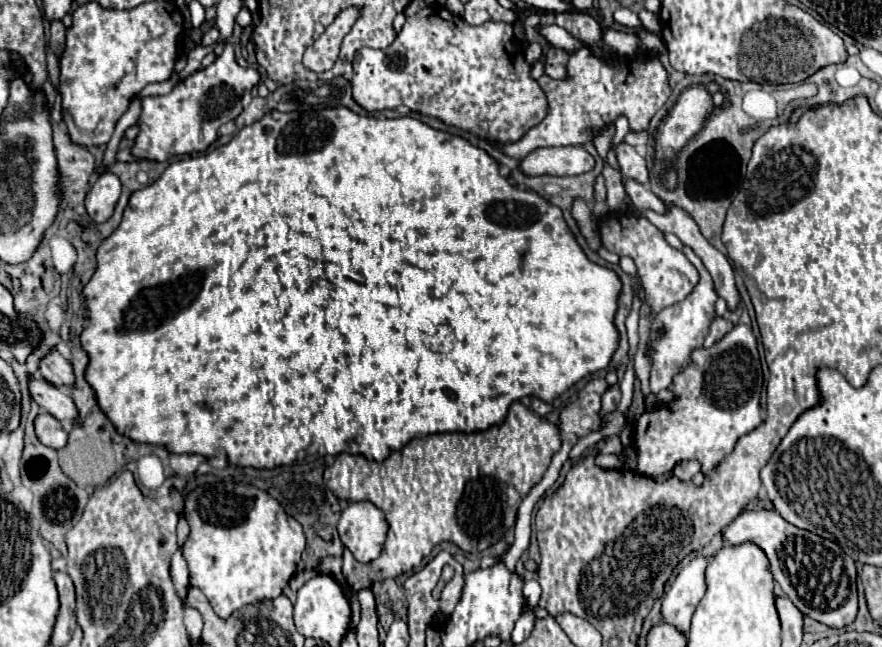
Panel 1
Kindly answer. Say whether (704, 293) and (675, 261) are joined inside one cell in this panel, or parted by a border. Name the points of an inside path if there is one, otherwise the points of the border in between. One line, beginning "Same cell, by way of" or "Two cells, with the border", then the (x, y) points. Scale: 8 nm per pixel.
Two cells, with the border (656, 315), (663, 308), (684, 300), (699, 283), (699, 271), (687, 260), (682, 249)

